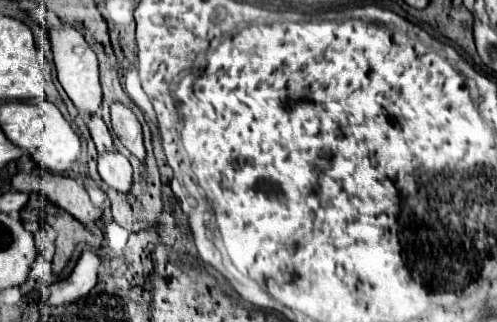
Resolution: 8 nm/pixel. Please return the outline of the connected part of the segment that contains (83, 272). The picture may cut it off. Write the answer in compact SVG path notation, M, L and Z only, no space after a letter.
M84 250L66 280L54 282L50 286L50 306L60 306L68 302L76 302L80 296L88 294L98 278L98 268L102 264L102 256L94 250Z

